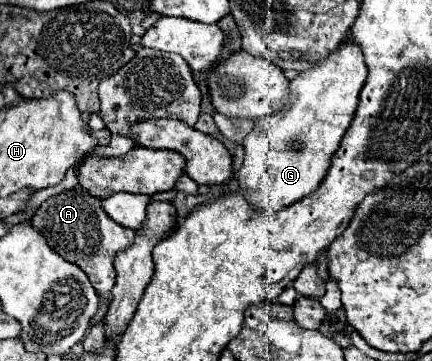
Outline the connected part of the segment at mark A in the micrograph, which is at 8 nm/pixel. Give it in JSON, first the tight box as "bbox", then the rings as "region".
{"bbox":[31,188,135,300],"region":[[[71,188],[45,200],[31,218],[31,224],[49,238],[49,244],[65,260],[71,260],[89,276],[99,296],[111,300],[111,288],[115,284],[115,268],[113,268],[115,254],[127,250],[133,244],[135,230],[121,228],[117,222],[113,222],[103,212],[101,200],[81,188]]]}

